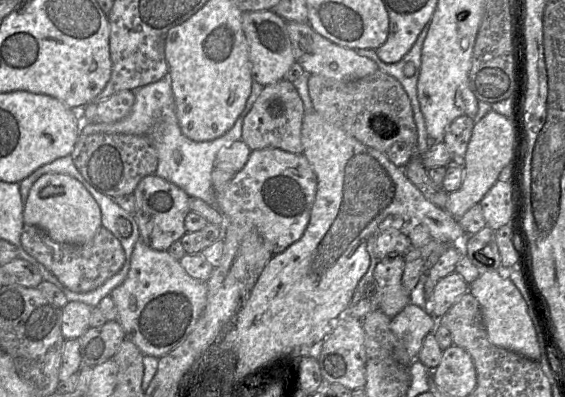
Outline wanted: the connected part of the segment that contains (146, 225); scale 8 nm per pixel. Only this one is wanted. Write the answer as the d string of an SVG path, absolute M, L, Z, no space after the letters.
M152 174L139 182L133 195L136 204L134 216L140 240L148 247L156 251L167 251L173 243L180 241L187 233L184 222L191 211L189 208L190 197L177 185Z

